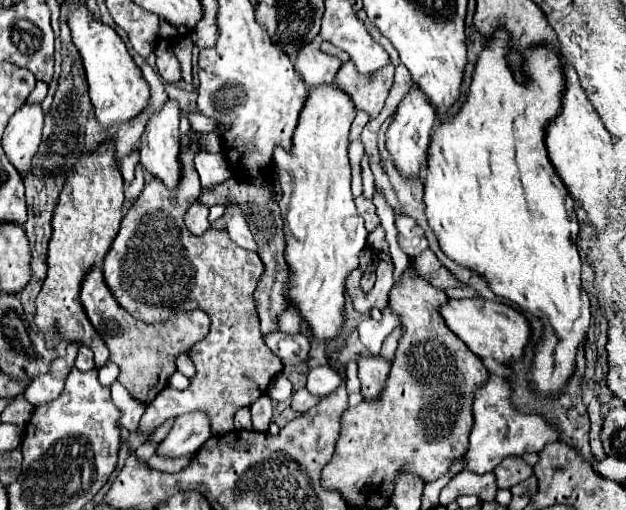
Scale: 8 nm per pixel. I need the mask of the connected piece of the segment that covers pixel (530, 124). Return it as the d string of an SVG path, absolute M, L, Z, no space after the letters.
M495 30L495 34L489 38L487 46L481 50L475 70L473 70L473 80L471 80L471 88L469 94L465 98L465 102L461 104L459 112L453 118L447 118L445 122L441 122L439 126L435 126L433 136L431 136L431 144L429 144L429 152L427 152L427 172L425 172L425 194L423 194L423 202L425 202L425 216L429 220L429 226L435 230L435 236L439 238L441 250L455 260L457 264L475 270L477 274L485 276L485 280L489 282L489 288L501 296L507 298L511 302L515 302L521 310L531 312L535 316L539 316L545 324L545 336L543 342L539 342L537 352L535 352L535 360L533 360L533 368L529 374L529 382L531 388L535 392L539 392L541 396L557 396L559 390L565 386L565 382L569 380L569 376L575 370L575 356L577 356L577 348L579 344L585 340L587 330L589 330L589 296L587 292L581 288L581 258L575 246L577 240L577 232L579 232L579 224L577 224L577 216L575 216L575 200L569 196L569 192L565 190L561 178L557 176L553 164L547 158L547 150L545 150L545 126L549 126L549 122L553 122L553 118L557 118L557 114L561 112L561 92L565 90L565 74L563 74L563 56L557 48L551 46L535 46L535 48L527 48L525 50L525 60L523 60L523 82L515 80L513 70L507 64L507 54L511 50L511 38L509 34L505 34L505 30Z

